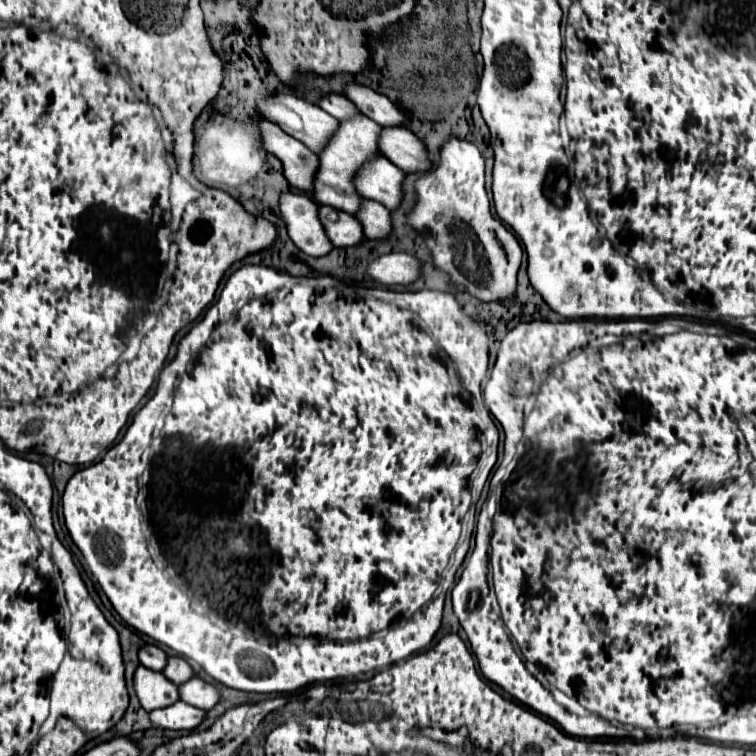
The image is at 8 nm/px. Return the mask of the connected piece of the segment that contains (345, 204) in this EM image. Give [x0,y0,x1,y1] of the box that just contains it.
[312,115,382,215]

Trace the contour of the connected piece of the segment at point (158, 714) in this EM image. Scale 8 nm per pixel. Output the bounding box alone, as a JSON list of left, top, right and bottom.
[150,701,206,729]

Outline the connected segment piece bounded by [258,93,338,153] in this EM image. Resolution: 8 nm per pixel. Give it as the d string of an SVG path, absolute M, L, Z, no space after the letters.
M292 93L268 97L258 103L258 109L268 121L282 127L282 131L302 141L314 153L320 153L320 149L324 149L328 135L332 137L338 125L338 121L318 105L312 105Z

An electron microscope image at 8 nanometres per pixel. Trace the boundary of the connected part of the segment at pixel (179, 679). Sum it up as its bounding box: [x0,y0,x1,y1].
[164,657,194,685]

